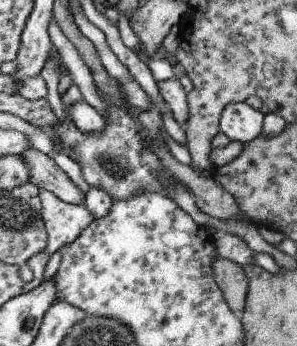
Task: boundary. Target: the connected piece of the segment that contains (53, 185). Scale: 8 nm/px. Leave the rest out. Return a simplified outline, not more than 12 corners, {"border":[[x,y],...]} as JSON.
{"border":[[27,147],[19,154],[28,182],[68,204],[84,195],[47,155]]}

